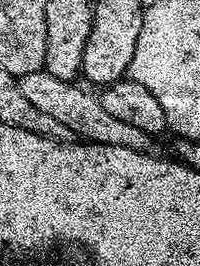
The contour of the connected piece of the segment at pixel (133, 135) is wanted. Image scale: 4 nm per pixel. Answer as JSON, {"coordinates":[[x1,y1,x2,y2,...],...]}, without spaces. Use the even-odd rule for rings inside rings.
{"coordinates":[[44,69,35,73,23,75,18,79,18,88,31,106,63,122,68,129,73,130,77,138,91,144,106,144,107,146,123,146,127,150,142,152,148,156,158,155,154,137,143,130,135,130,128,122,113,117,108,110,103,110,100,95,84,92,80,83,71,80,60,80]]}

